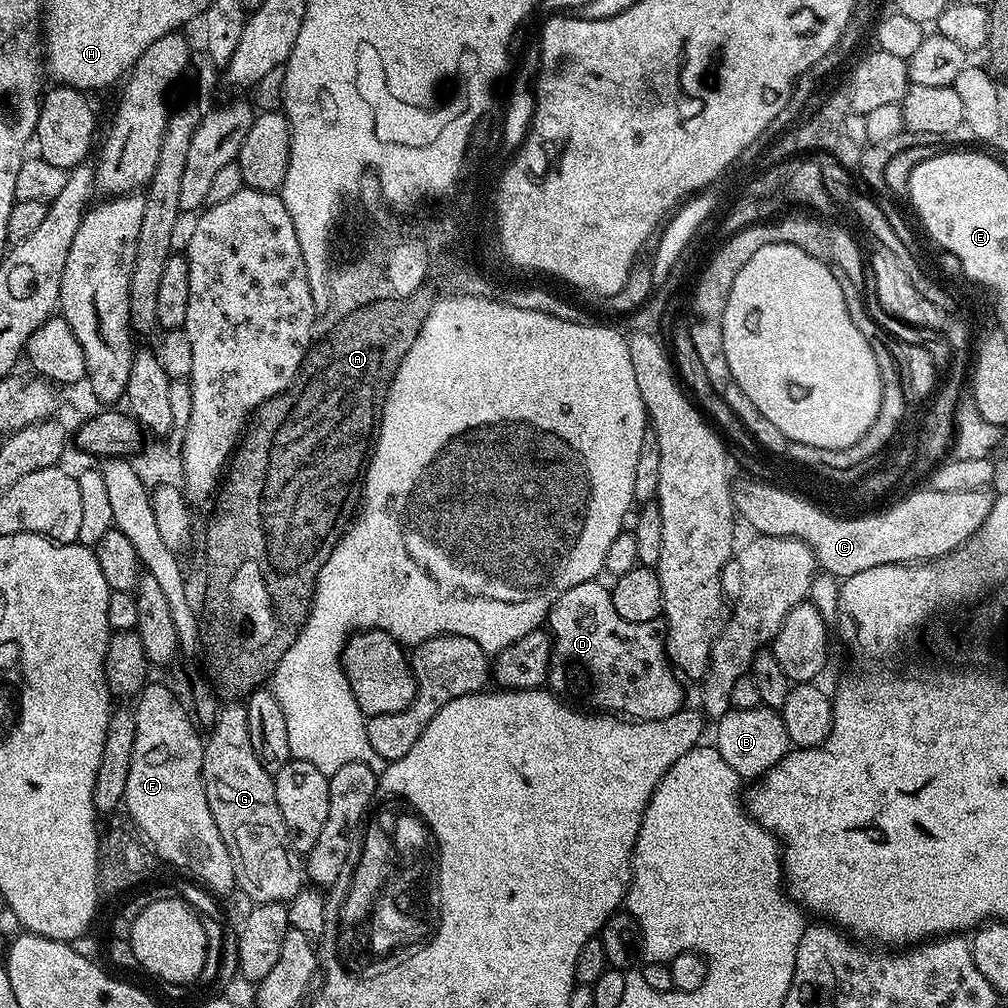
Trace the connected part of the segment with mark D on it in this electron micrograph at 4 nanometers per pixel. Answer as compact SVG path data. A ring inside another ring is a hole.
M587 580L557 598L546 621L550 633L550 644L554 649L554 660L560 663L560 680L577 696L588 699L593 709L607 710L612 714L623 714L633 721L668 720L685 707L685 685L678 679L666 651L666 636L656 629L655 623L626 622L618 618L614 610L612 593L596 580Z

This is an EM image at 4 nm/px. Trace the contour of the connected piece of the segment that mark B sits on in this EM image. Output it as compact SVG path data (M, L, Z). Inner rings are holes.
M733 706L725 716L715 721L716 740L714 747L722 754L724 761L729 764L741 778L763 777L790 750L790 741L786 734L784 719L775 708L755 706L756 708L739 708Z

